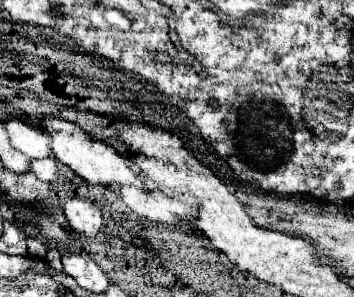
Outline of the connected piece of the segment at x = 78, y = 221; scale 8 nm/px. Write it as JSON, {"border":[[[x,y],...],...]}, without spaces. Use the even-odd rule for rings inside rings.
{"border":[[[72,198],[64,204],[64,216],[72,230],[94,238],[102,228],[102,210],[90,198]]]}

